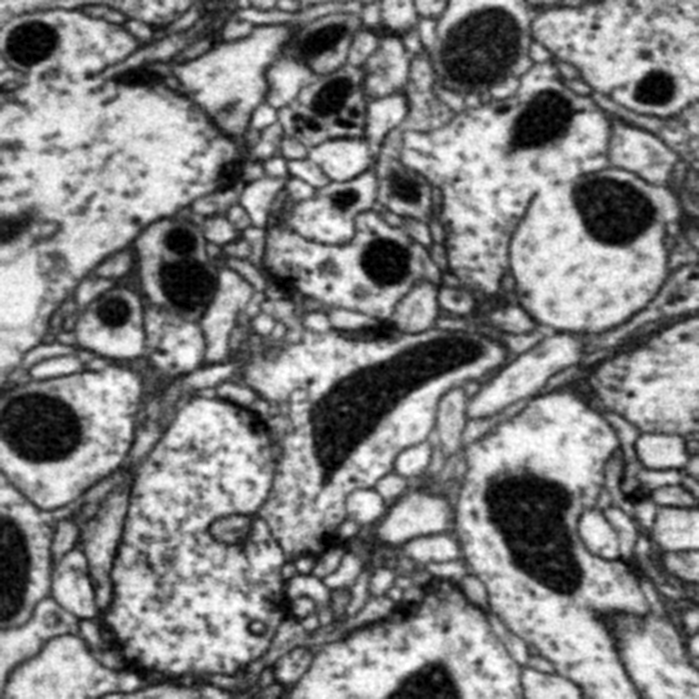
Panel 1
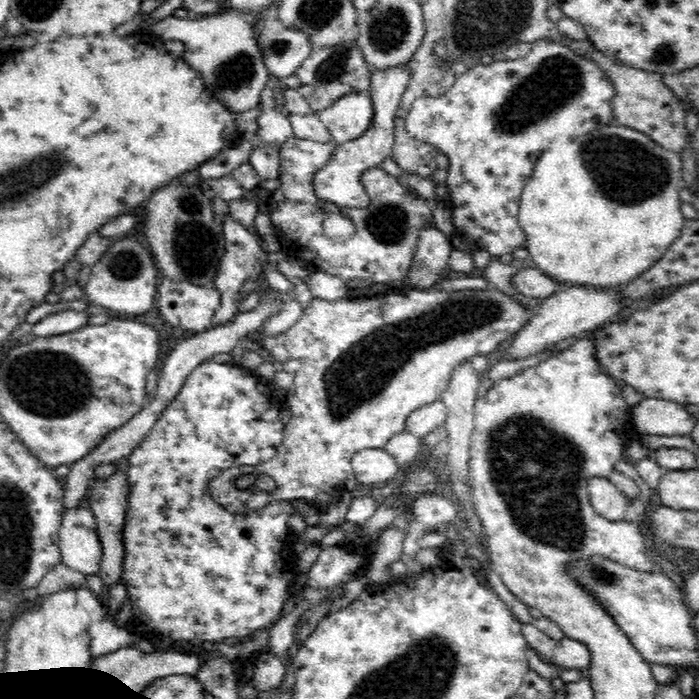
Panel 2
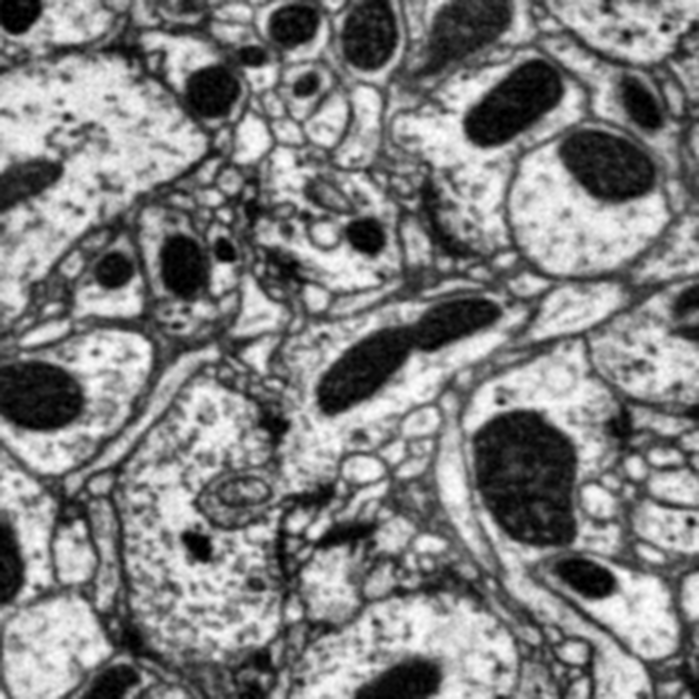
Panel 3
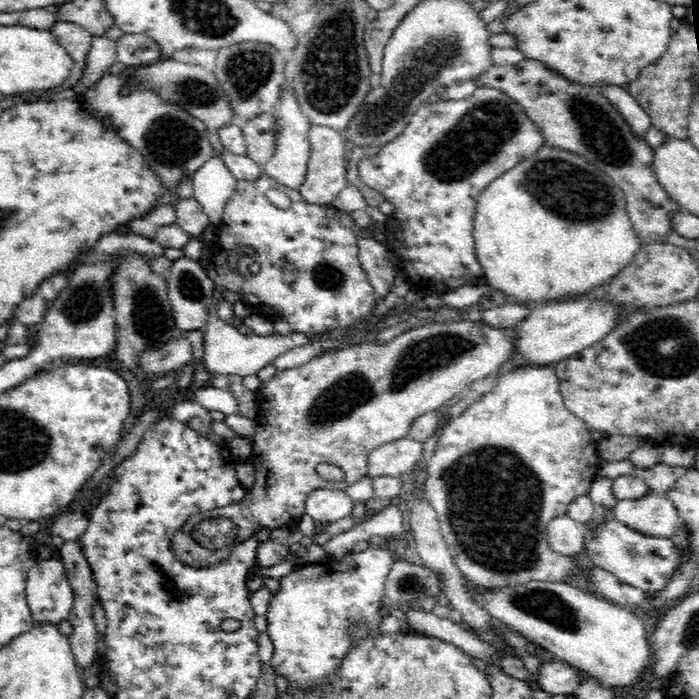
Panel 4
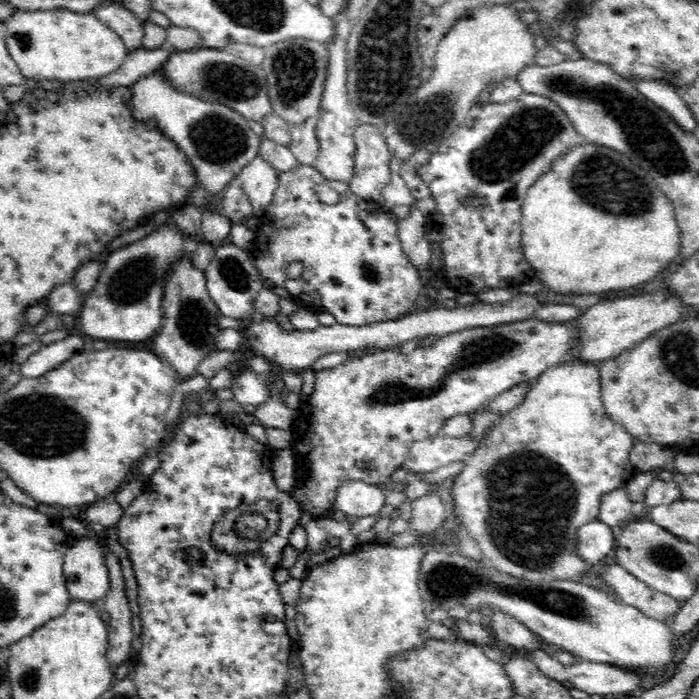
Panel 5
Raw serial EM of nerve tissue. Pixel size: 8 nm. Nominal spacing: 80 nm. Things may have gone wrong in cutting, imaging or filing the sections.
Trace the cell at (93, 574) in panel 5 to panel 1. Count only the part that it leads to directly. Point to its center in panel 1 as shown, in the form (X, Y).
(72, 589)

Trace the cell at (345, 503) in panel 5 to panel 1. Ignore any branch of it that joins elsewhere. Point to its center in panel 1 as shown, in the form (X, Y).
(366, 507)

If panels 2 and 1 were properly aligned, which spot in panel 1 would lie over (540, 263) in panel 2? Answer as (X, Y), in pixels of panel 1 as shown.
(532, 301)

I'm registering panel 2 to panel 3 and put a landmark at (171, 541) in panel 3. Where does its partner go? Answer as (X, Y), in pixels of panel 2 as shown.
(180, 531)

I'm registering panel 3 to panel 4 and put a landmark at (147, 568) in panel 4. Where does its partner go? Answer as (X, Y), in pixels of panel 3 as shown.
(176, 527)

